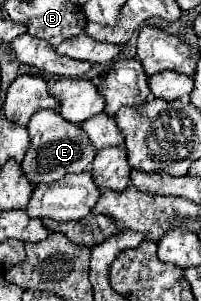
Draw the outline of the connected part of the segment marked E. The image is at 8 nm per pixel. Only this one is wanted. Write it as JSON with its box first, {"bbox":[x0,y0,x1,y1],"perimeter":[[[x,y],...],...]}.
{"bbox":[20,109,96,187],"perimeter":[[[48,109],[48,111],[34,113],[26,129],[30,133],[30,147],[20,167],[22,167],[22,173],[28,177],[28,181],[32,183],[32,187],[40,183],[54,183],[68,173],[82,173],[96,155],[96,149],[90,145],[90,139],[86,137],[86,133],[82,133],[78,125],[70,125],[68,121],[62,121],[58,111]]]}

